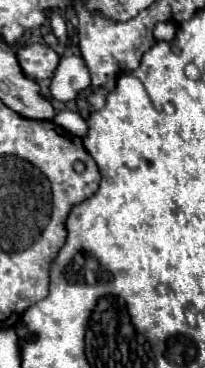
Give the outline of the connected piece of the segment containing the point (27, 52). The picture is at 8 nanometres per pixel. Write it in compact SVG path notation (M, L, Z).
M30 44L16 52L20 68L26 78L30 80L44 80L52 78L52 72L58 64L58 54L46 44Z

